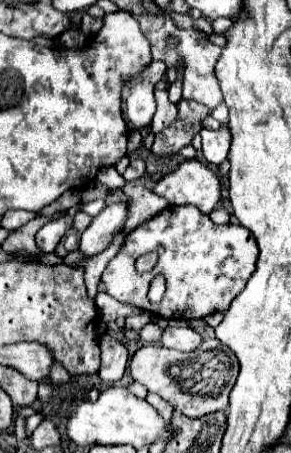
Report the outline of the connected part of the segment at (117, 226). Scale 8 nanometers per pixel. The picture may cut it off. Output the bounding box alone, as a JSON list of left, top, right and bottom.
[80,202,128,256]

